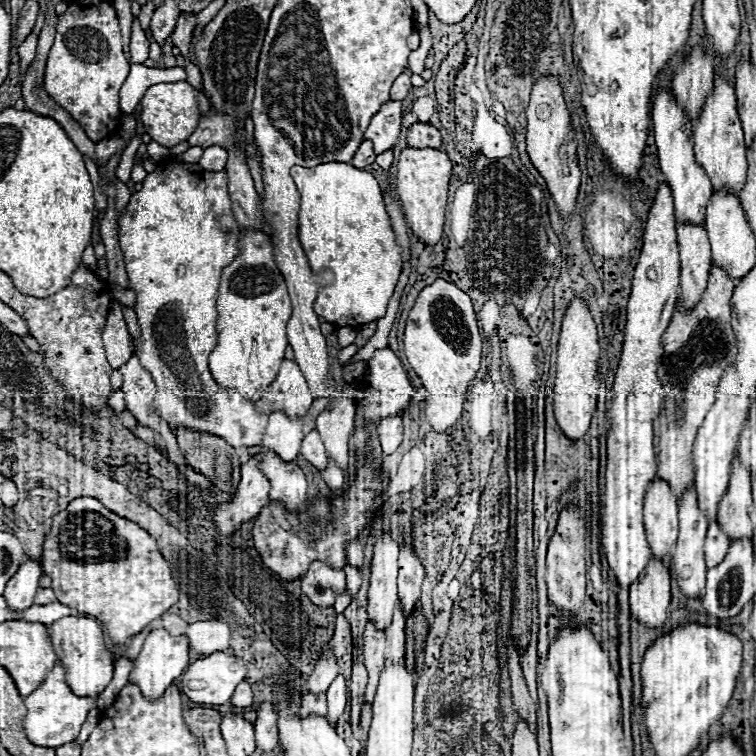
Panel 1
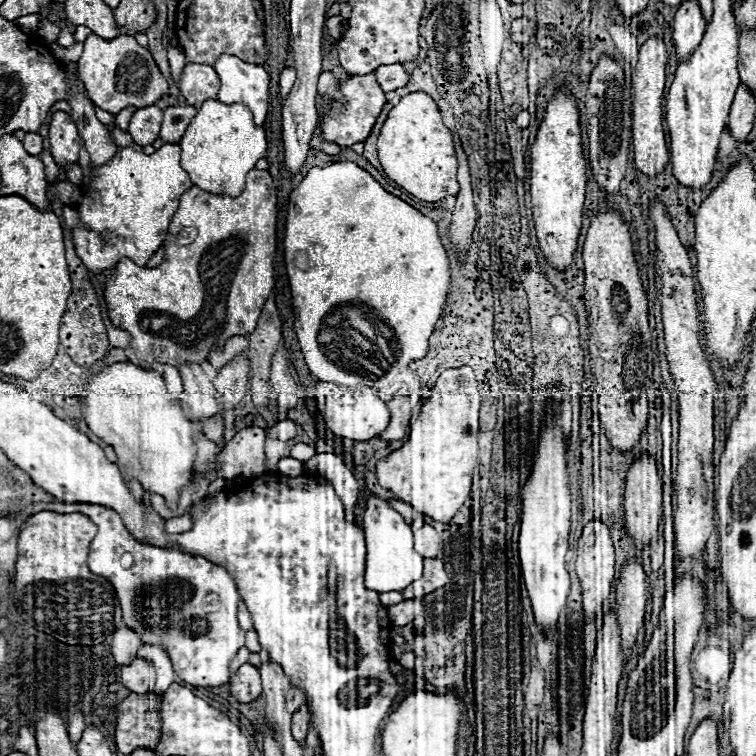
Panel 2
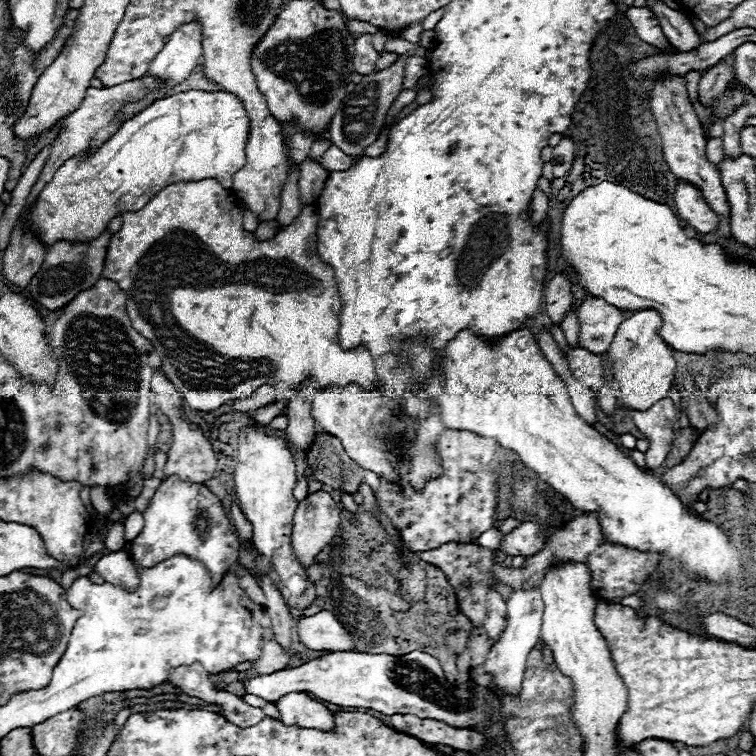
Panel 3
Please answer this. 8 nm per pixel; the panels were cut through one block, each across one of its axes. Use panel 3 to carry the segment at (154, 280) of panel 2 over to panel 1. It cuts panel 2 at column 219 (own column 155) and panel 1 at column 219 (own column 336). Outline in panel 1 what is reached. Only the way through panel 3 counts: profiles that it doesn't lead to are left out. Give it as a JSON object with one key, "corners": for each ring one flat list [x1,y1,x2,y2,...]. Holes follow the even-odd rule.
{"corners":[[248,230,240,234,240,254,238,258,222,270,220,288,218,288,218,346,210,354,210,372,214,380,222,388,238,390,238,394,258,400,266,390,272,386,274,378,278,376,280,362,284,360,284,350,288,346,286,338,286,322,292,314,288,290,284,278,274,262,274,246,270,236,258,230]]}

